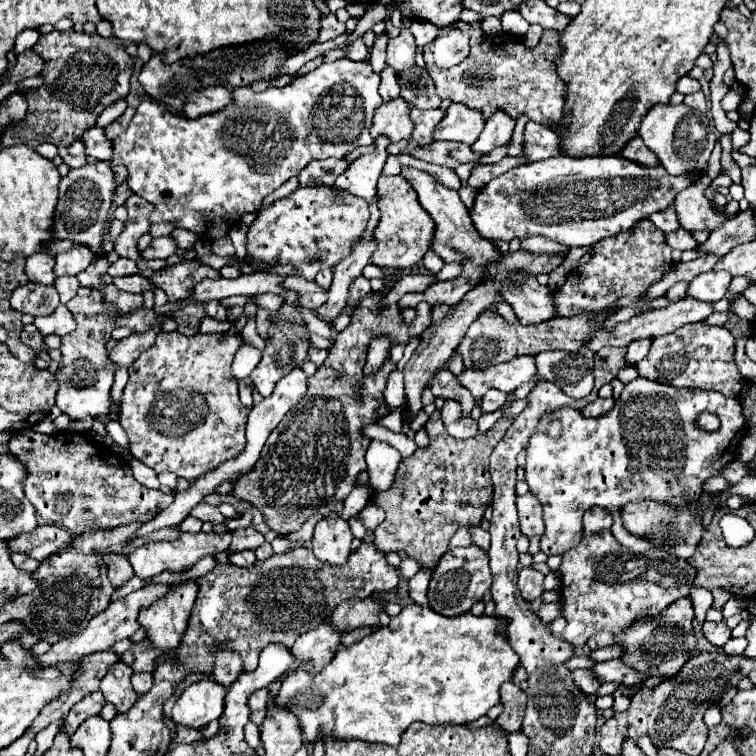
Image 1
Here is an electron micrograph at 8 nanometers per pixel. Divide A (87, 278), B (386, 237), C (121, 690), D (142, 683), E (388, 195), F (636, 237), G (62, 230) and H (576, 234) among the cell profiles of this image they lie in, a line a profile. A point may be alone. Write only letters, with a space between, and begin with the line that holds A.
A
B E
C
D
F
G
H

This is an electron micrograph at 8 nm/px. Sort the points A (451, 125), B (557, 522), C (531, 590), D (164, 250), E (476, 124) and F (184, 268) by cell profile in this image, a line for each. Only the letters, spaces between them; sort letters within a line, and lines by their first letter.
A E
B
C
D
F

